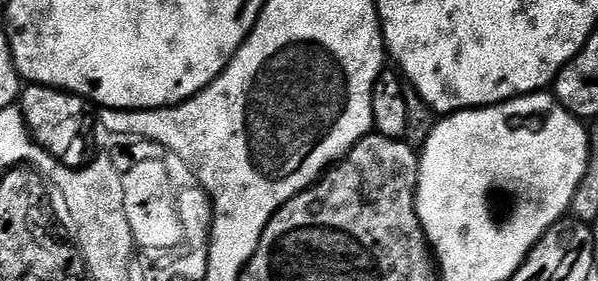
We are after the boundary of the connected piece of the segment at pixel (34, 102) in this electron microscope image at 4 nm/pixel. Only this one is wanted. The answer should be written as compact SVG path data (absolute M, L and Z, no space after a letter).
M28 85L23 88L18 106L34 142L51 153L55 159L74 168L79 168L89 160L93 154L90 143L95 141L95 131L98 131L98 119L89 100L80 95L73 95L71 91Z

